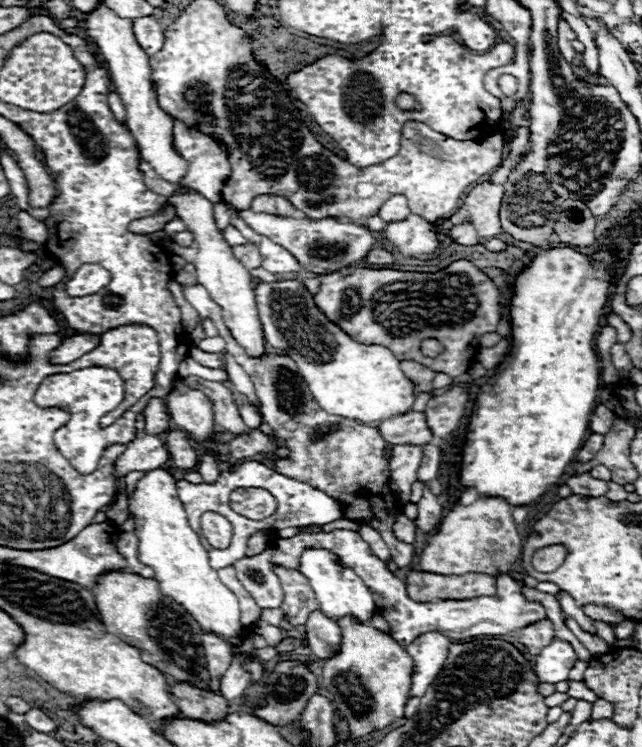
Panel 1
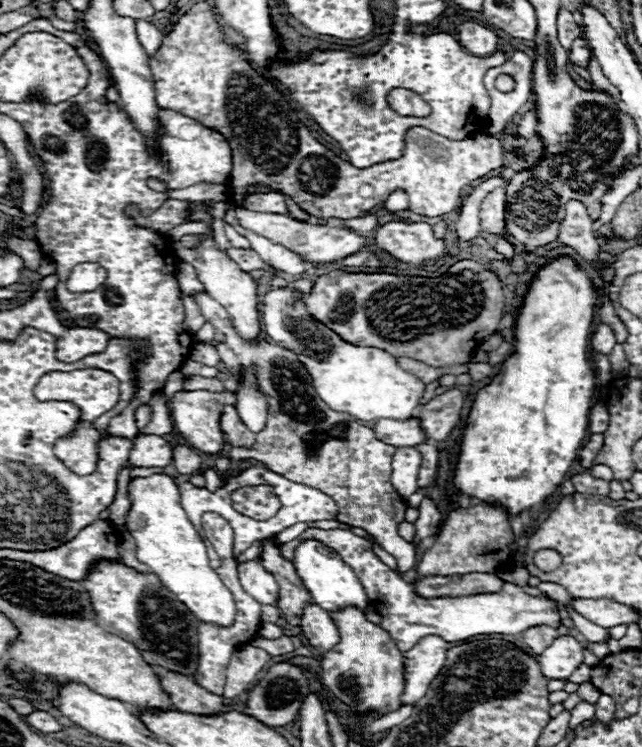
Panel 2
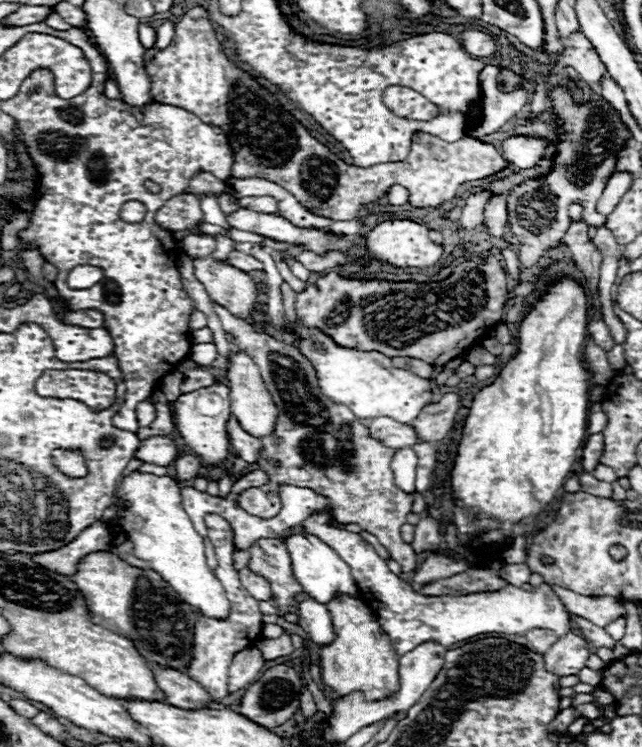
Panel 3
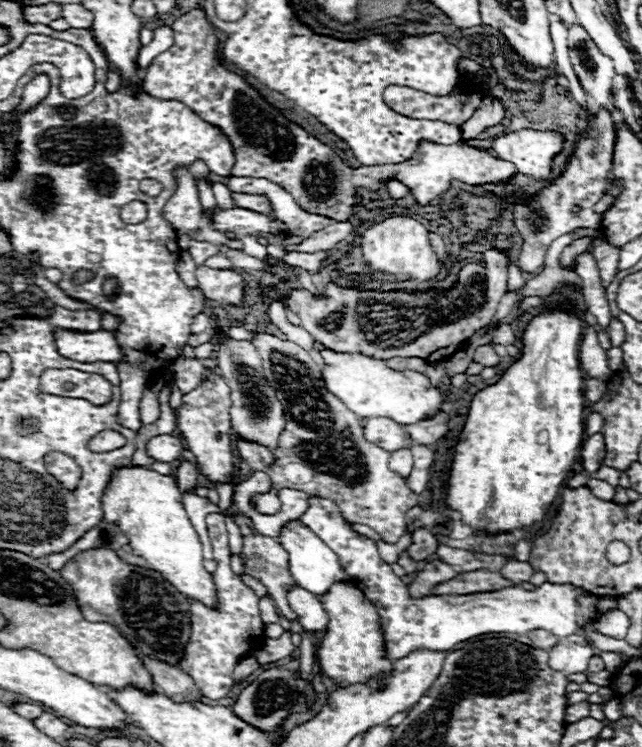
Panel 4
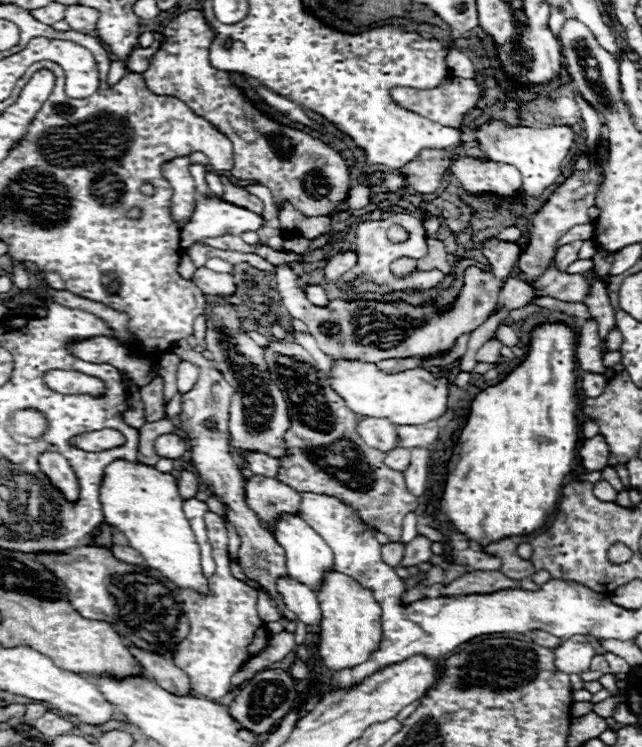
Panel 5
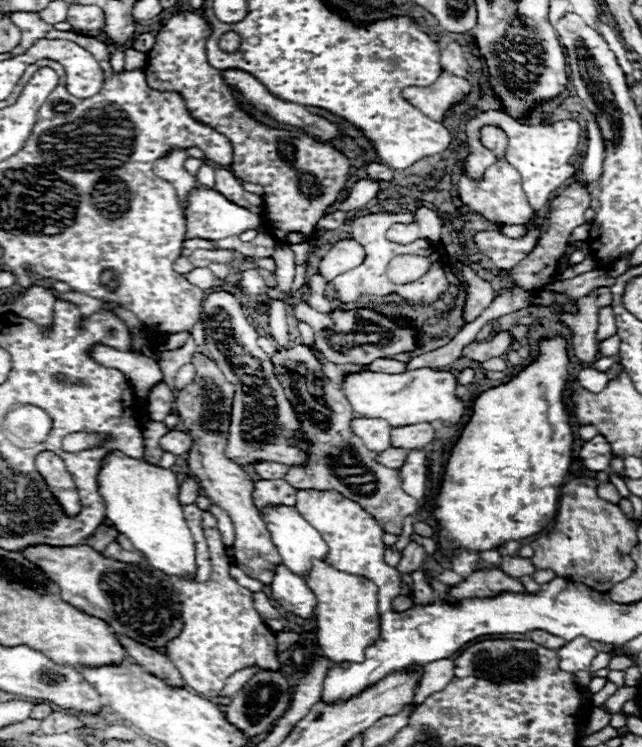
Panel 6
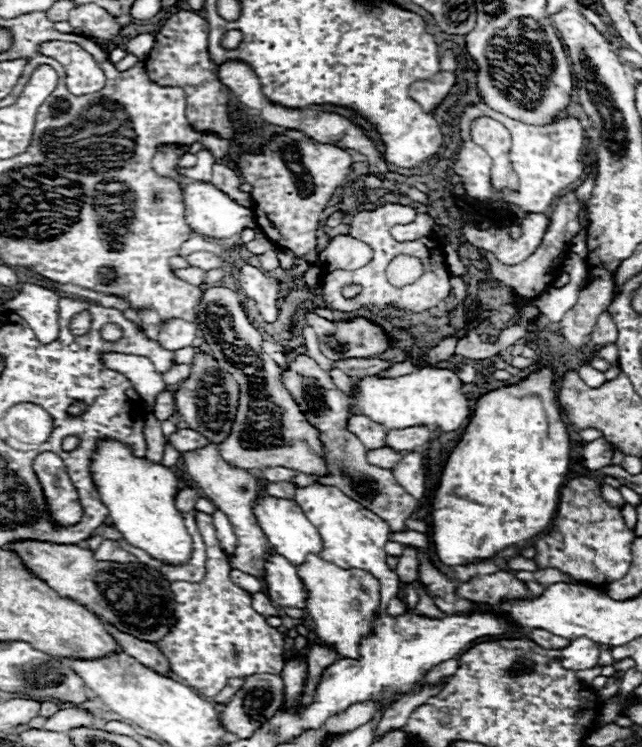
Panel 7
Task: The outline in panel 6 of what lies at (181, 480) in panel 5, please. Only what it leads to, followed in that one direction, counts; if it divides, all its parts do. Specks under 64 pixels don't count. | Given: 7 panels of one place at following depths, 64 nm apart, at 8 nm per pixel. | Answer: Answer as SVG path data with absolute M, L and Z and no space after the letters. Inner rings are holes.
M186 478L184 482L182 482L182 486L180 486L180 494L178 494L178 502L182 504L182 506L188 506L188 504L194 504L194 500L198 498L198 494L200 494L200 486L194 482L194 480L190 480L190 478Z

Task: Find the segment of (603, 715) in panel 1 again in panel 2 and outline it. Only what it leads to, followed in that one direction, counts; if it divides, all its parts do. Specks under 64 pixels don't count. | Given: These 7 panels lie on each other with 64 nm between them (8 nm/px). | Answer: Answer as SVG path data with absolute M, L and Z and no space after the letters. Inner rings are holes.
M602 694L594 706L596 706L596 720L610 722L614 718L614 700L610 696Z

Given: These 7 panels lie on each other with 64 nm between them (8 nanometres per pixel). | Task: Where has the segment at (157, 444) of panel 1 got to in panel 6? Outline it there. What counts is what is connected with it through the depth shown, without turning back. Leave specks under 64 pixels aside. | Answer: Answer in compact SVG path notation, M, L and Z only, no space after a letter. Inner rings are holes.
M176 430L168 432L168 434L160 440L162 450L164 450L164 452L172 452L172 454L176 454L176 456L186 454L186 452L192 448L192 444L194 444L194 438L192 438L188 432L176 432Z

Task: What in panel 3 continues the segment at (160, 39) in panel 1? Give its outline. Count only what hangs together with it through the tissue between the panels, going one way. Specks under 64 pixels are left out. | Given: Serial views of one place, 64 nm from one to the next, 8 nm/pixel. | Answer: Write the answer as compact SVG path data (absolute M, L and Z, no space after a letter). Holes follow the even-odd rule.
M140 24L138 28L138 36L140 36L140 42L144 48L152 48L154 42L156 42L156 30L150 28L148 24Z

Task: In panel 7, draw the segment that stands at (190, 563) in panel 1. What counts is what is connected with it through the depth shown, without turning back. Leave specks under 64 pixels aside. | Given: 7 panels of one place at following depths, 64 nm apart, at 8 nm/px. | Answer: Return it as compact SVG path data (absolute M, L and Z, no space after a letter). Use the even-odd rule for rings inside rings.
M98 440L96 450L92 454L92 464L90 464L92 480L94 486L100 494L102 504L108 508L108 518L112 526L122 532L124 540L144 552L148 552L154 560L158 562L168 562L168 564L184 564L188 562L192 554L192 538L184 528L184 518L180 512L176 512L174 500L178 494L178 480L174 472L162 464L150 462L146 458L138 458L132 454L132 450L116 440Z

